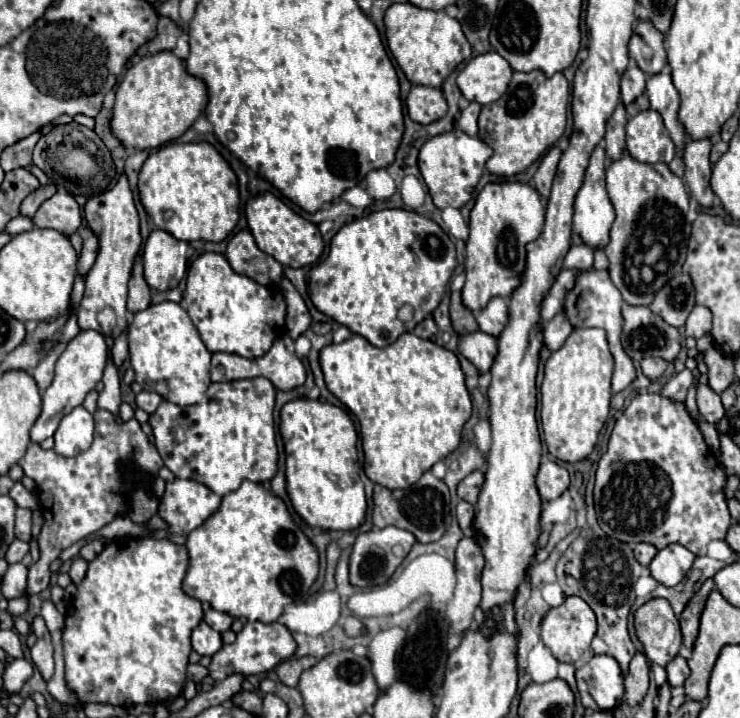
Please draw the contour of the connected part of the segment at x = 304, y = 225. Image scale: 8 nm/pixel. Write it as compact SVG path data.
M262 193L254 199L248 199L246 203L246 219L248 219L248 227L256 239L256 245L272 255L276 261L280 261L282 265L288 267L306 267L318 261L318 257L322 255L324 249L324 241L322 235L318 231L318 225L306 221L302 215L298 215L294 209L290 209L282 199L278 199L272 193Z

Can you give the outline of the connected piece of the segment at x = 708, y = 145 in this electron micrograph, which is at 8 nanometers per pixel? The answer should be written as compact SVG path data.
M688 139L686 149L684 149L684 163L686 163L686 175L684 181L692 193L692 197L702 205L702 207L712 207L714 193L710 189L710 149L712 149L712 139Z

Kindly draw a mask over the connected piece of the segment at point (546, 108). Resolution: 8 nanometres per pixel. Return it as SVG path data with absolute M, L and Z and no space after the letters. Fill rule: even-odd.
M542 71L514 73L508 93L498 101L484 105L478 119L478 137L494 149L486 169L498 177L510 177L526 171L536 159L540 159L566 129L566 107L570 87L562 73L544 77Z

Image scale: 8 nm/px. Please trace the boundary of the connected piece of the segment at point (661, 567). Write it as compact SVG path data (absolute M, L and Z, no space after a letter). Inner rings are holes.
M674 543L658 551L654 561L650 563L650 573L658 583L672 587L686 577L694 559L696 555L692 551L688 551L684 545Z

